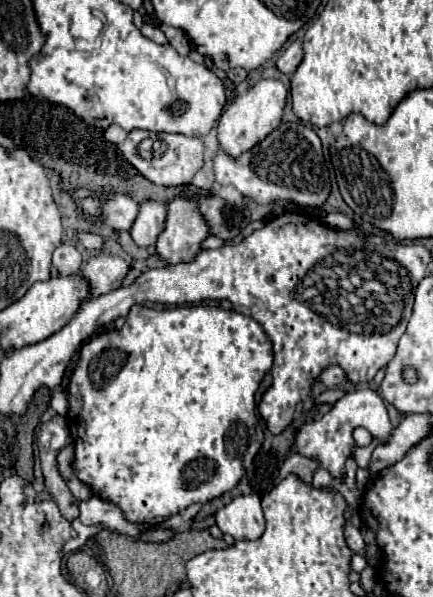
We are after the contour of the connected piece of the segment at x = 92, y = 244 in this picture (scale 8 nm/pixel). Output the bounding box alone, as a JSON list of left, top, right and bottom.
[78,230,104,250]

